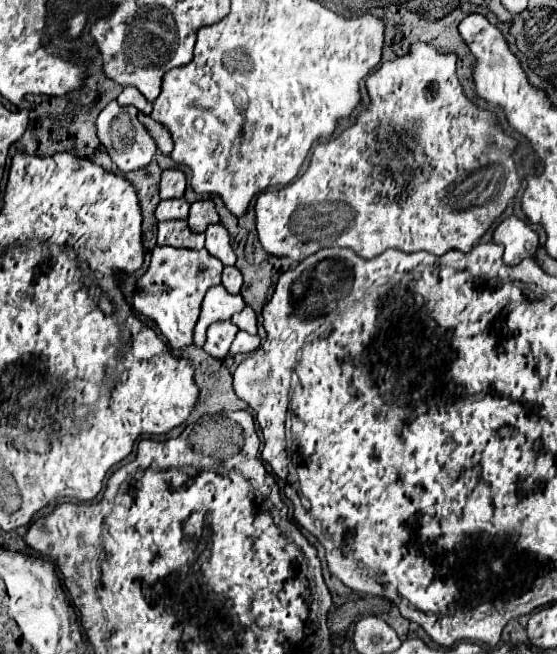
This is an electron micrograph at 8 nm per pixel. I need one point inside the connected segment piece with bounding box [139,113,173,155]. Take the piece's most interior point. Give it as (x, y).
(156, 130)

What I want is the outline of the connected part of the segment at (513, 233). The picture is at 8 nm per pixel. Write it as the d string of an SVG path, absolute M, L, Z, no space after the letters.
M507 217L503 223L497 225L493 233L493 241L505 247L503 261L507 265L517 265L527 257L535 257L539 247L539 235L519 217Z

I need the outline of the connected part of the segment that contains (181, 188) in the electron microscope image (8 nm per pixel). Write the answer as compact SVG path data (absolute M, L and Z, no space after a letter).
M165 169L161 177L161 199L183 197L187 187L187 177L181 169Z

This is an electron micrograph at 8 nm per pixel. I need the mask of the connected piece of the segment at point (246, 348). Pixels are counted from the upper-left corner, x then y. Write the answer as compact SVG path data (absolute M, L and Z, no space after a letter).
M239 331L233 345L231 345L231 355L239 355L239 353L251 353L259 347L261 339L259 335L249 335L245 331Z

